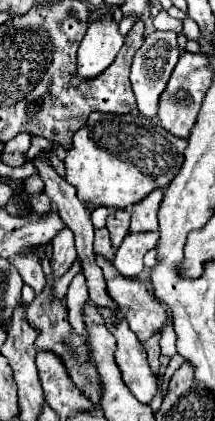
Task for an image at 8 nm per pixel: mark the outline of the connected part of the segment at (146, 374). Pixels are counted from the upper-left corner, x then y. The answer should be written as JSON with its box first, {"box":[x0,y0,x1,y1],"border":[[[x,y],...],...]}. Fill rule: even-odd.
{"box":[95,306,157,404],"border":[[[101,306],[95,308],[101,312],[109,332],[113,332],[117,340],[115,362],[123,374],[125,386],[133,392],[133,396],[139,402],[149,404],[157,390],[157,378],[147,364],[147,352],[143,344],[137,340],[137,334],[131,332],[127,320],[115,320],[113,316],[115,312],[111,308],[101,308]]]}

